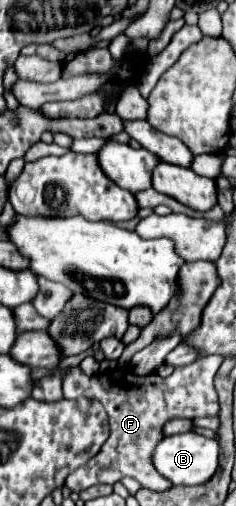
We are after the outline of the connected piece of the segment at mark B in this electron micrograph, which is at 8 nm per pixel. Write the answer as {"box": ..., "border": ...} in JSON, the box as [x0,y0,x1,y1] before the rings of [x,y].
{"box":[154,432,220,486],"border":[[[186,432],[186,434],[174,434],[166,436],[162,444],[158,444],[154,452],[154,466],[162,476],[166,476],[172,484],[182,484],[182,486],[198,486],[206,484],[218,470],[220,464],[220,444],[216,438],[206,438],[196,432]]]}

